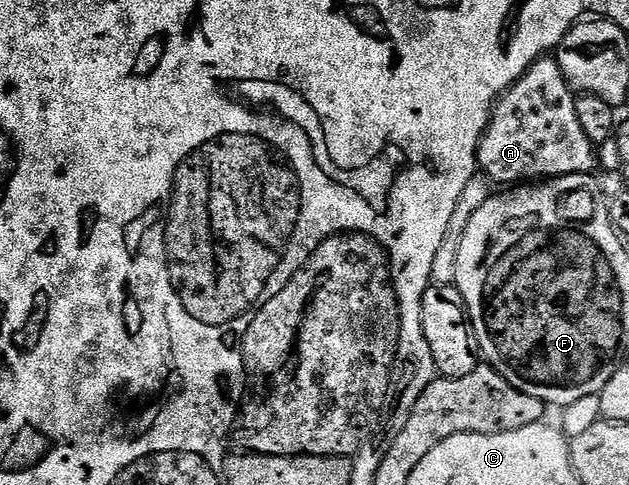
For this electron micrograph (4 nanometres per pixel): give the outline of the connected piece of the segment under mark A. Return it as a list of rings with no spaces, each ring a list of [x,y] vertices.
[[[555,55],[535,60],[524,77],[496,101],[476,155],[479,171],[493,185],[504,184],[500,186],[595,173],[598,148],[586,138],[578,123],[575,101]]]

